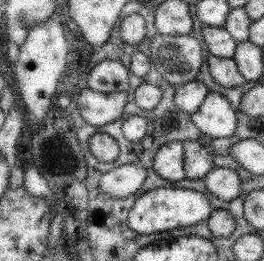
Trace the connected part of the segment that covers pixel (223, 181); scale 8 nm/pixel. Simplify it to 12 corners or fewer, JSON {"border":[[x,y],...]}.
{"border":[[213,167],[204,187],[218,200],[240,199],[240,179],[233,170]]}

